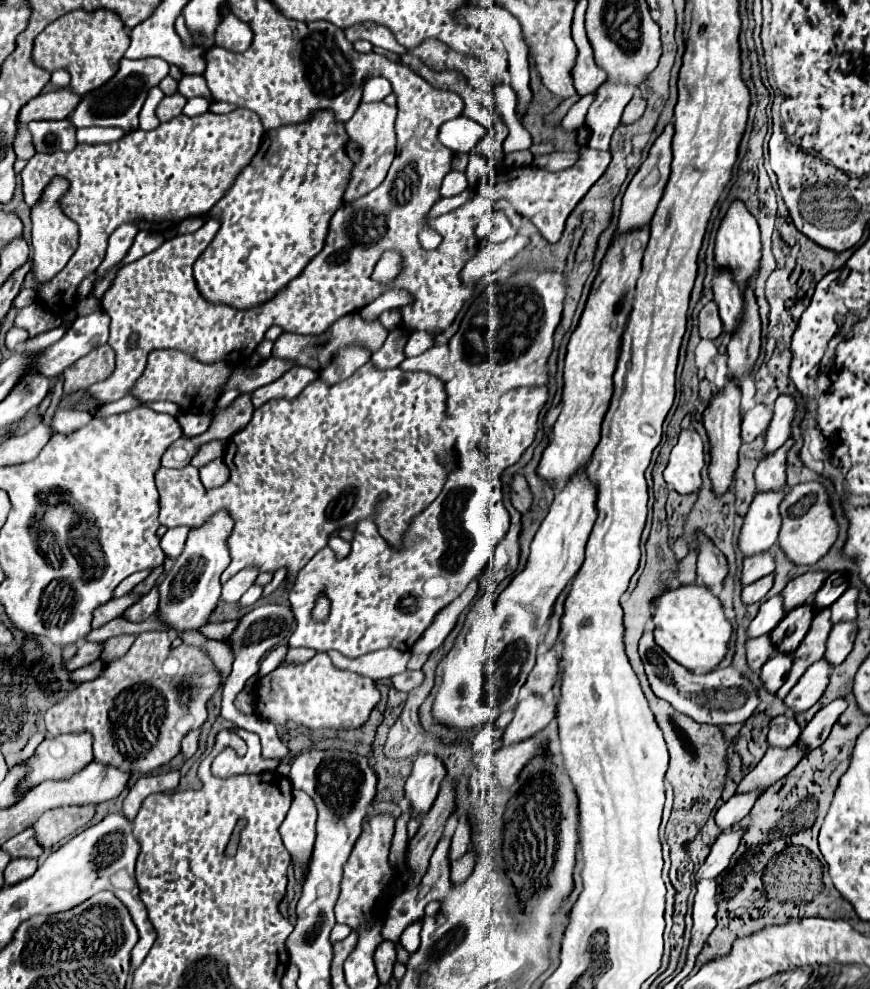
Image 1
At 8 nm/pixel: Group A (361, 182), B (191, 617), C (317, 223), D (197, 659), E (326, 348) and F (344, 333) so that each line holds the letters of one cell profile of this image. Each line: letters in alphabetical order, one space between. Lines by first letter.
A
B
C
D
E F

